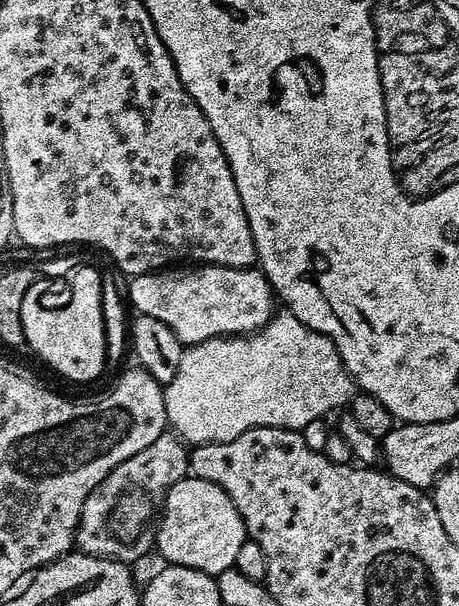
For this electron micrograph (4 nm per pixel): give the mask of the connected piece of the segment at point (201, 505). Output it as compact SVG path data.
M188 475L169 487L163 498L154 543L166 564L193 567L205 575L217 575L235 567L237 550L245 540L248 540L245 523L237 507L233 507L233 499L225 495L220 485Z

